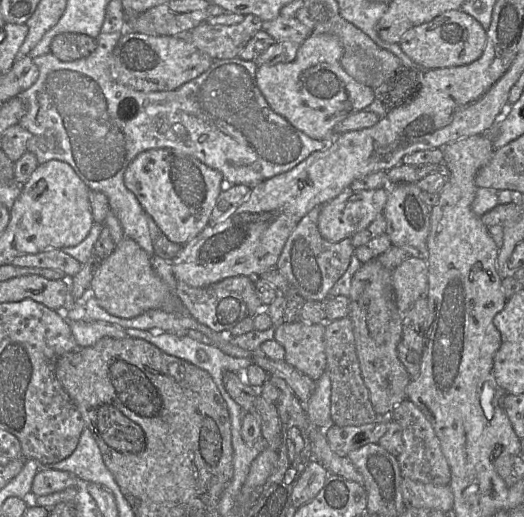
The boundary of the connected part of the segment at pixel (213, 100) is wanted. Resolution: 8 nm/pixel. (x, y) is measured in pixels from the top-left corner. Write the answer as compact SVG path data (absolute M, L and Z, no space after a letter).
M100 32L96 38L97 47L95 51L88 57L75 61L63 62L51 53L33 58L33 62L38 67L38 77L33 85L18 95L24 101L27 108L25 115L20 119L18 124L31 134L31 138L29 138L27 141L27 151L33 153L36 156L39 164L50 160L60 160L68 163L77 173L77 175L84 181L84 183L90 188L90 190L100 191L108 197L111 211L119 219L124 236L136 241L139 246L150 256L155 255L152 240L163 232L153 221L153 219L146 214L136 196L126 188L124 183L124 173L126 168L128 167L129 163L141 152L158 148L172 149L176 152L195 157L208 167L219 171L224 177L225 187L227 185L237 184L244 184L252 187L259 182L292 170L300 162L308 158L310 154L316 151L324 150L326 148L326 143L328 143L328 141L316 140L308 137L306 134L292 126L284 117L275 113L270 108L257 86L256 71L258 67L253 61L242 60L239 57L214 60L211 66L197 78L183 84L178 89L171 91L144 92L116 82L112 78L110 71L111 56L122 34L123 33L121 32Z

